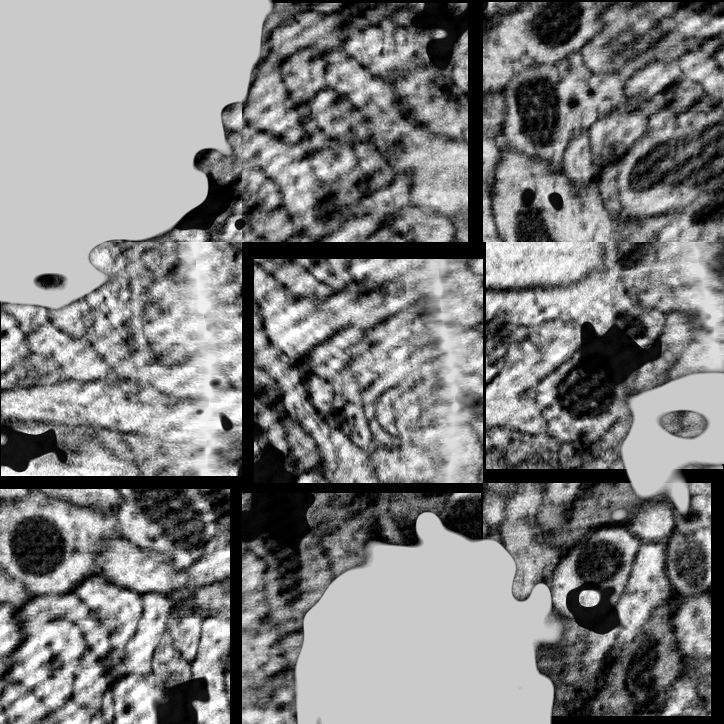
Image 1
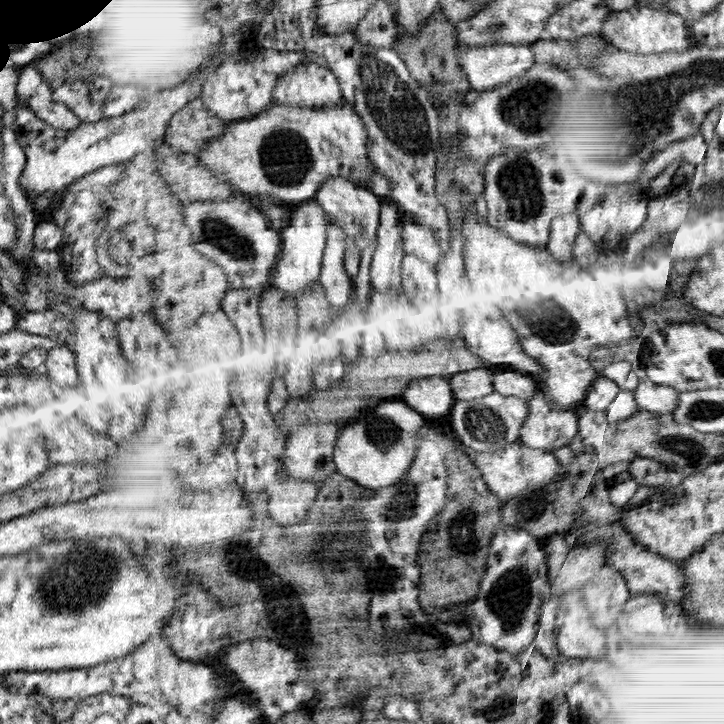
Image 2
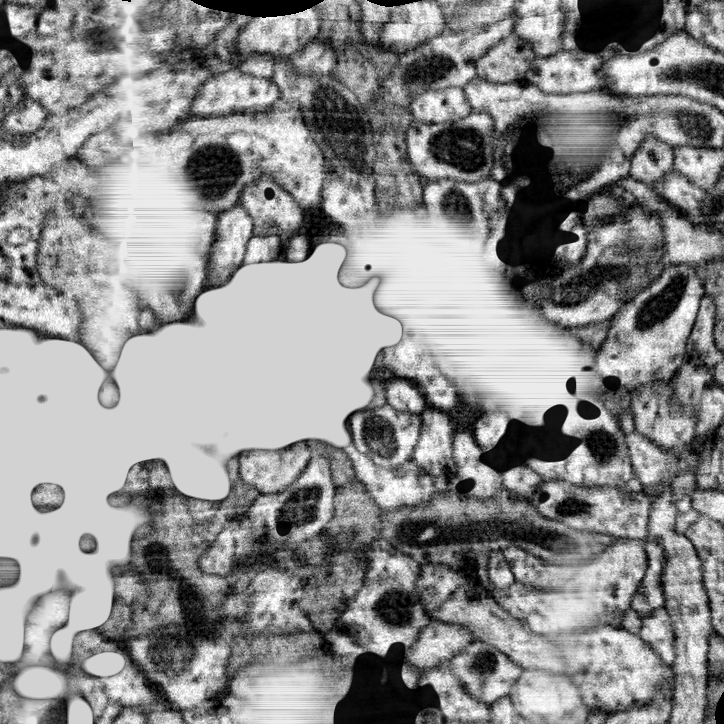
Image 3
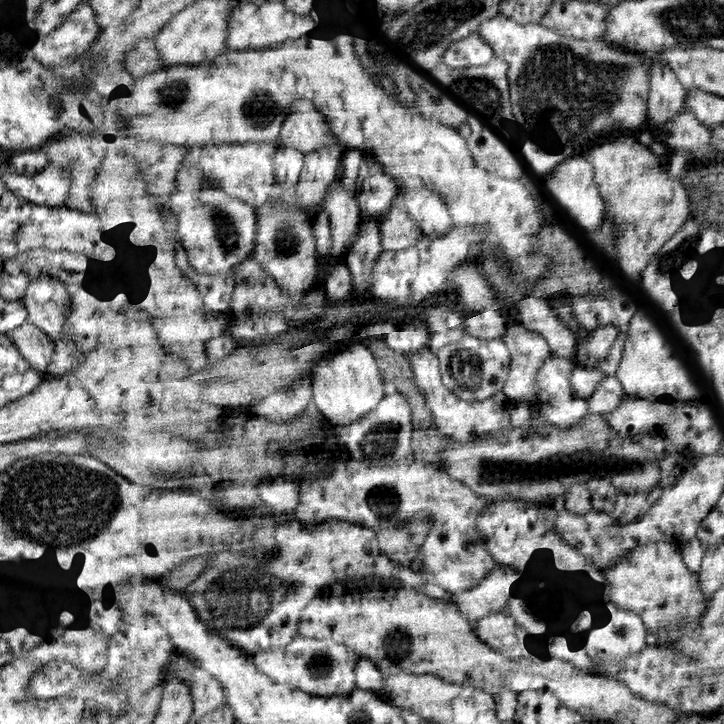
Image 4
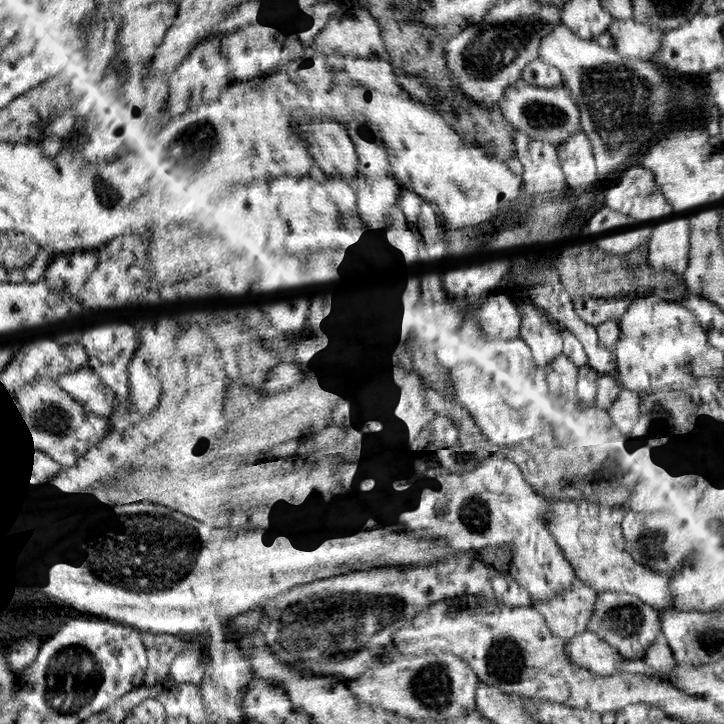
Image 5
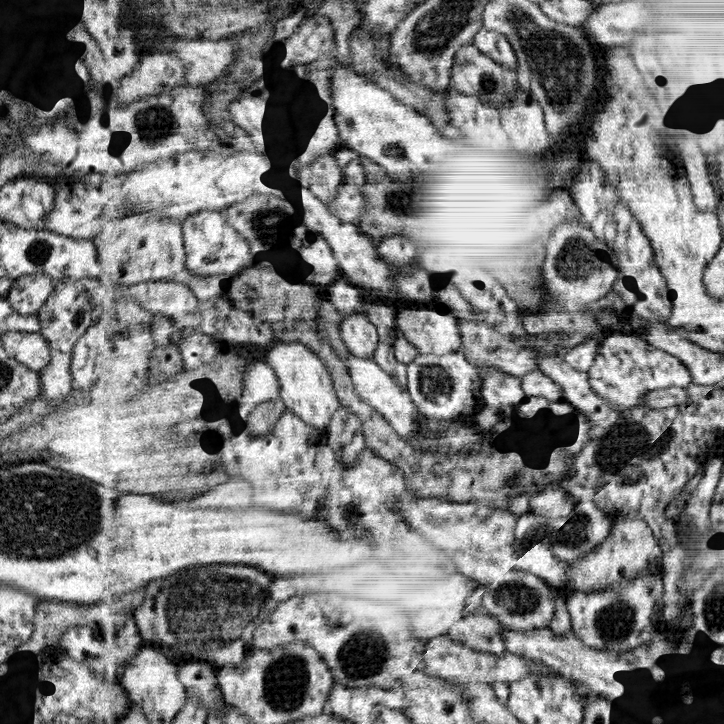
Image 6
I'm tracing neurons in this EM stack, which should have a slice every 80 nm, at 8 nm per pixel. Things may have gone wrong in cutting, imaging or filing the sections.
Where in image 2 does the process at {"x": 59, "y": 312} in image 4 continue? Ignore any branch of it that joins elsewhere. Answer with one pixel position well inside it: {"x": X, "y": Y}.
{"x": 60, "y": 369}

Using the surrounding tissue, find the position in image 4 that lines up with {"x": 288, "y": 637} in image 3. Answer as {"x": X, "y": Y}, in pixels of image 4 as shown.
{"x": 365, "y": 578}

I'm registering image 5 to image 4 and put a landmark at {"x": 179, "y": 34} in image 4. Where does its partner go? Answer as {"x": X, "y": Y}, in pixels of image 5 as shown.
{"x": 194, "y": 74}

